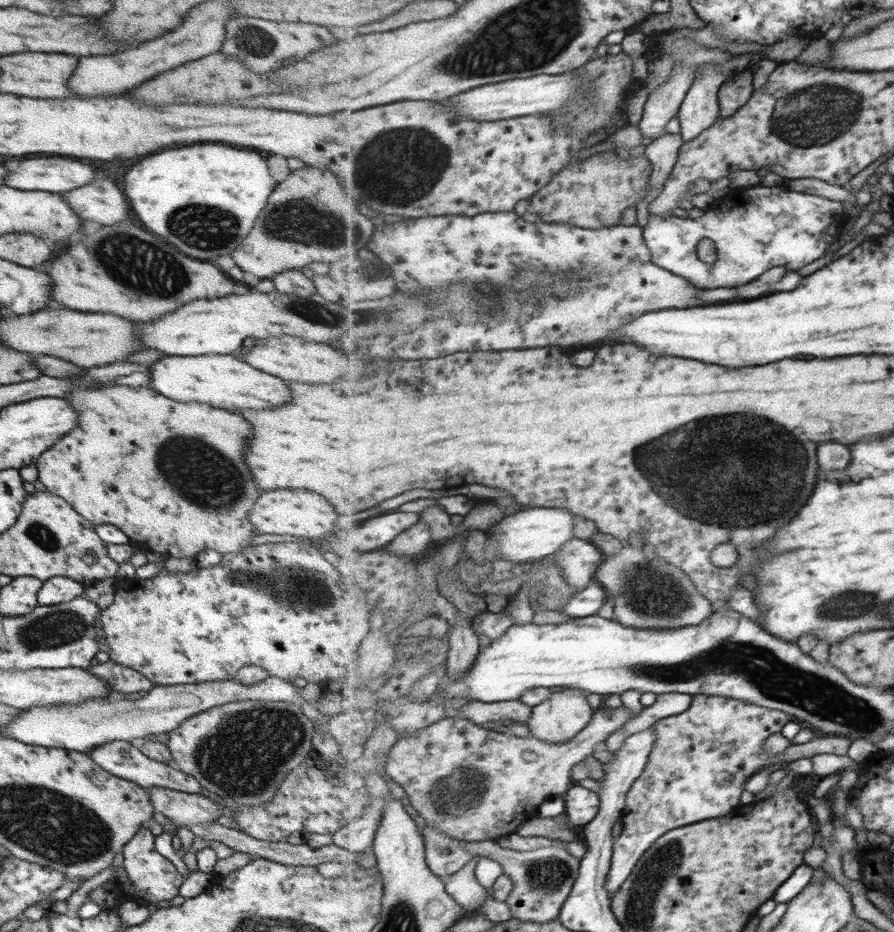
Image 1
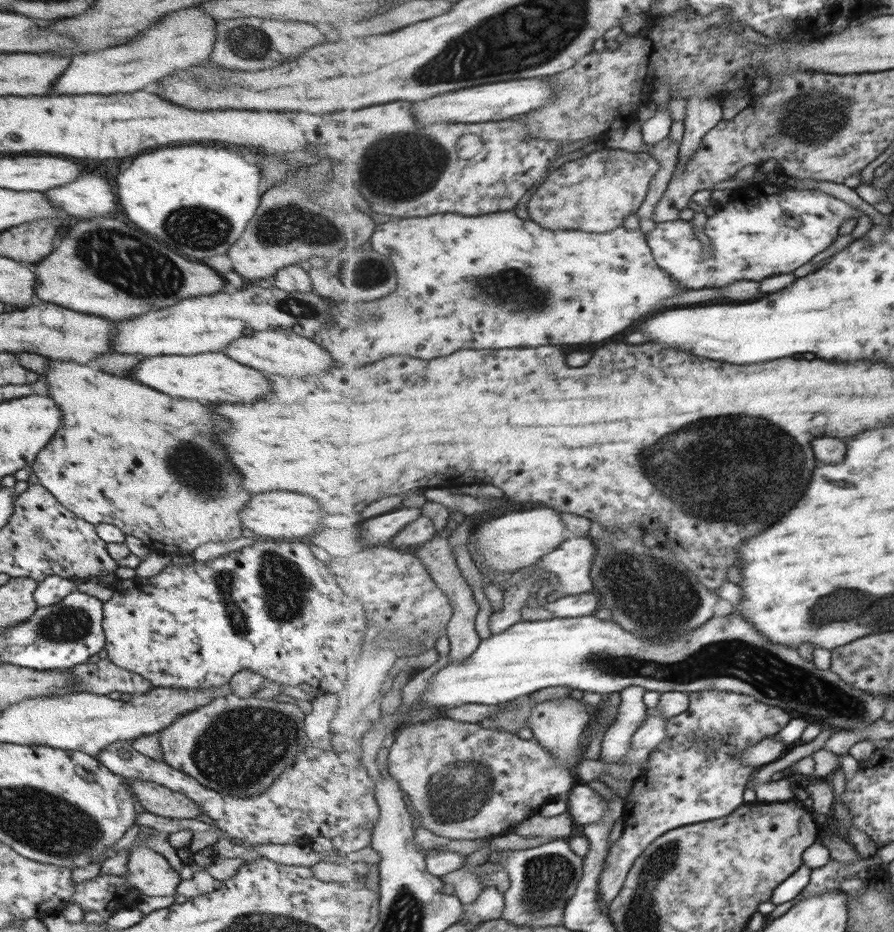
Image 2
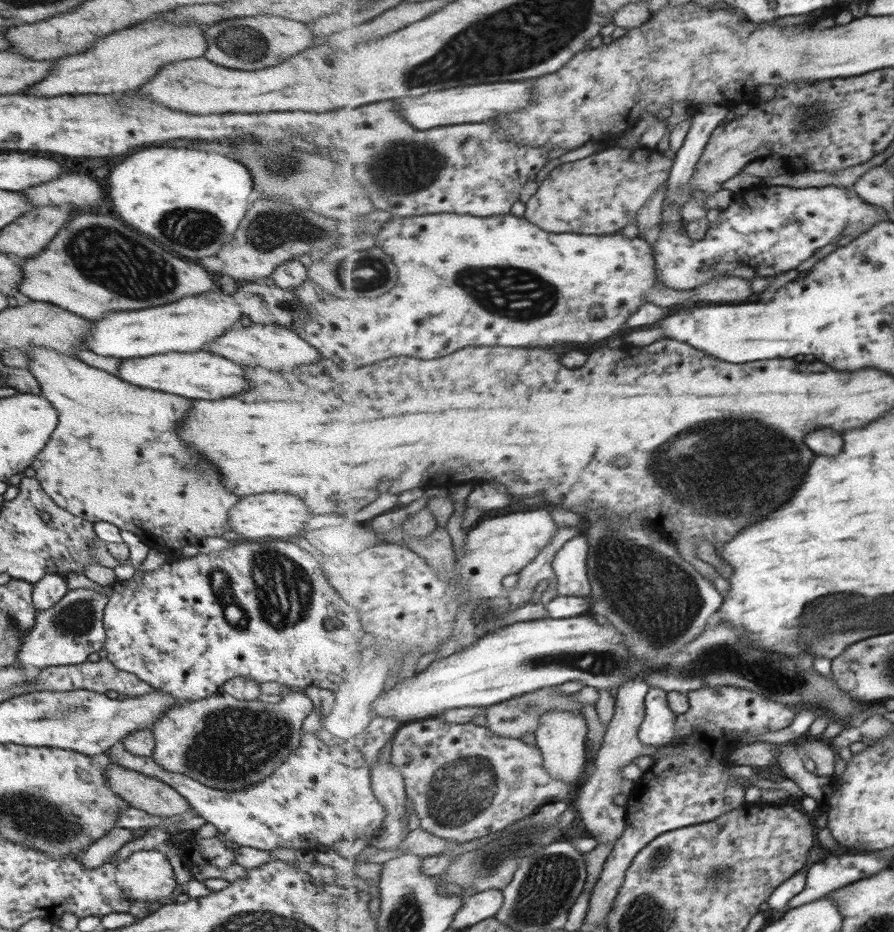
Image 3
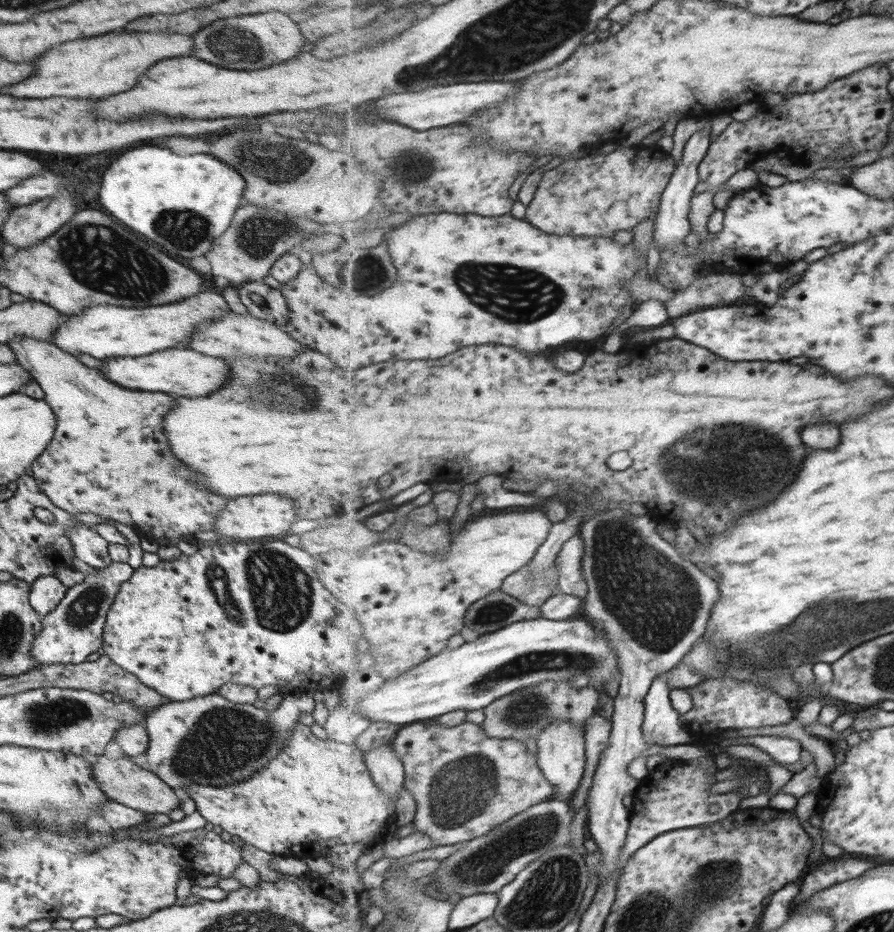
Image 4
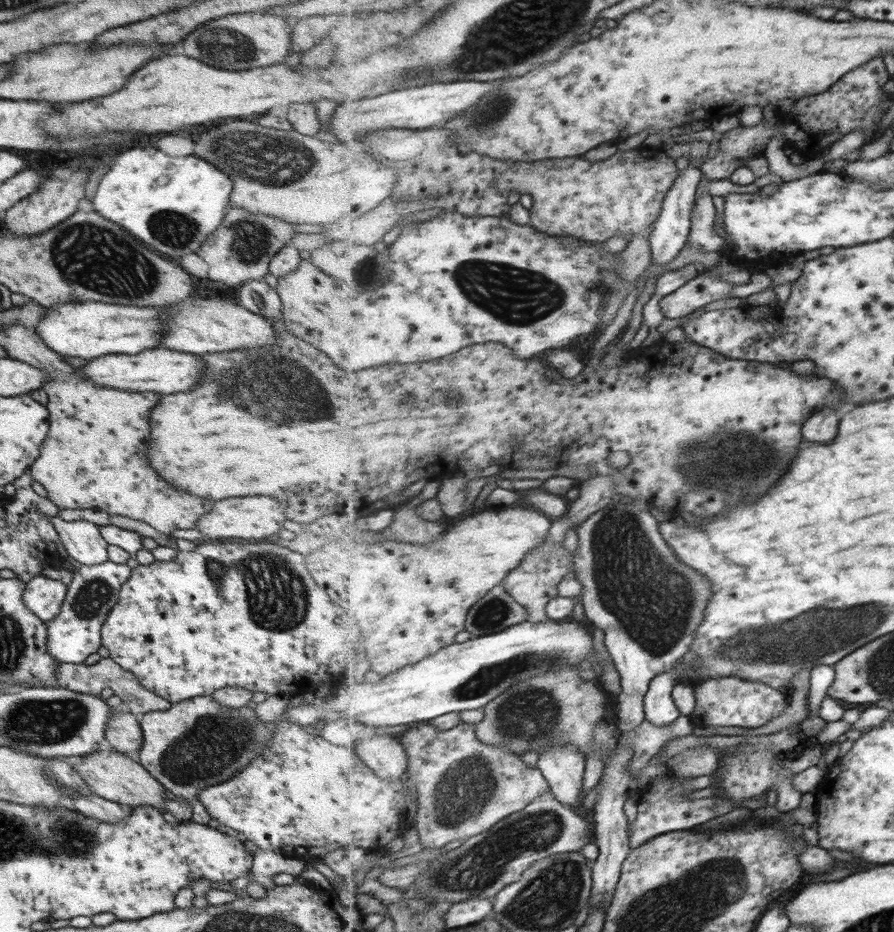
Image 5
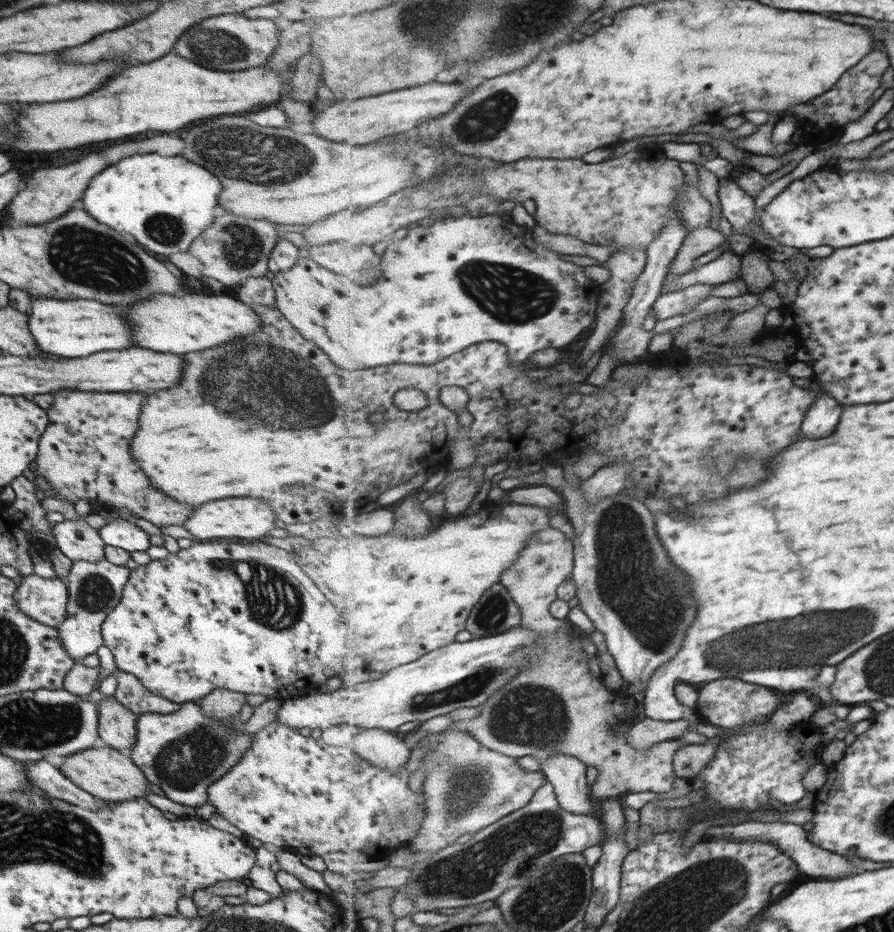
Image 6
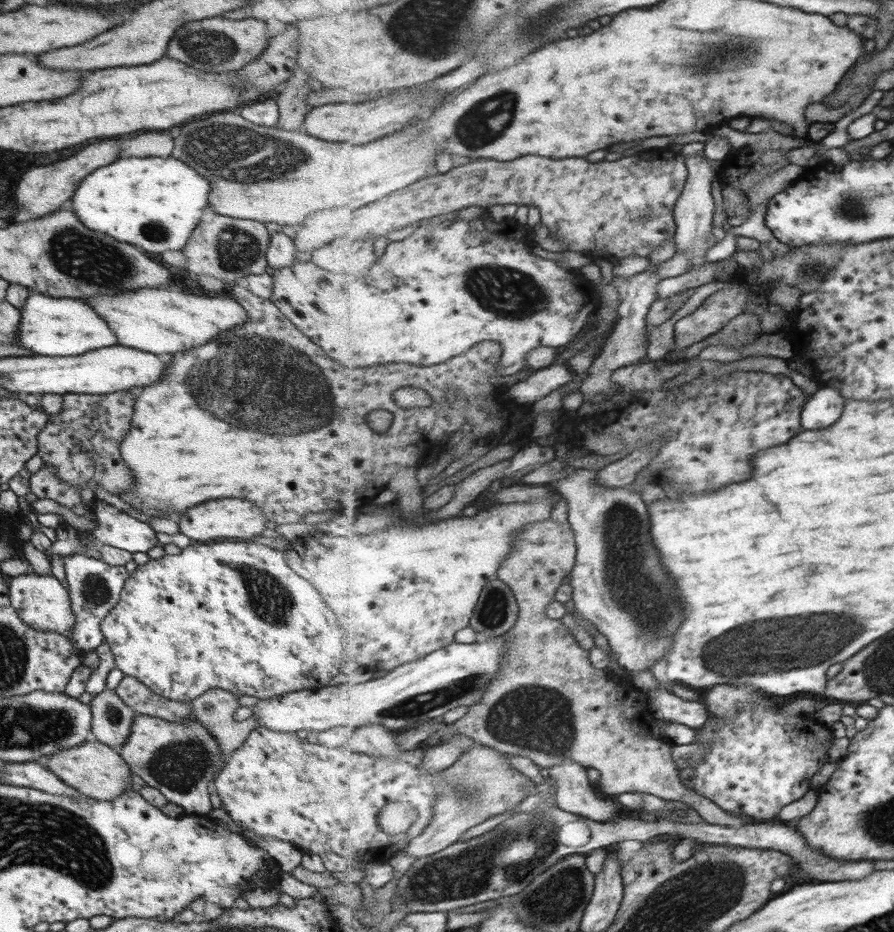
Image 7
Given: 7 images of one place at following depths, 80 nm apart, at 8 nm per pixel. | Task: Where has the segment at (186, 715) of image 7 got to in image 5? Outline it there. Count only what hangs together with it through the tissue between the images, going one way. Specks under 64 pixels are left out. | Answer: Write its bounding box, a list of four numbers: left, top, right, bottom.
[55,657,171,717]

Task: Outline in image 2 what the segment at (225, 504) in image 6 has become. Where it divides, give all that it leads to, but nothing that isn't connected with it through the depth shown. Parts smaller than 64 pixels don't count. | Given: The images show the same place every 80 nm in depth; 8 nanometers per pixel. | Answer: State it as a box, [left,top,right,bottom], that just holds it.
[239,492,329,538]

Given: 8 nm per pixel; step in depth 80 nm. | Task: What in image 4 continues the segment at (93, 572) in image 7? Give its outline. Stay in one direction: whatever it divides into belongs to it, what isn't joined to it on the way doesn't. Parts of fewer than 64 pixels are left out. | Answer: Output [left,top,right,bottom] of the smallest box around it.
[31,561,134,664]

